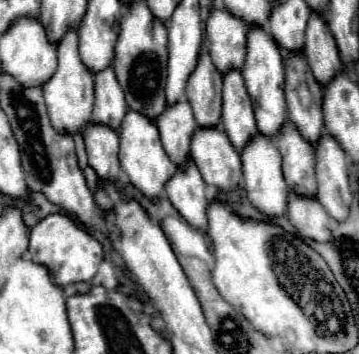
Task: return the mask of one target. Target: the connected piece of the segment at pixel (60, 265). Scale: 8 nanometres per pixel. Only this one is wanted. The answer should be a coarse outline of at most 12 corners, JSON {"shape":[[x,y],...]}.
{"shape":[[64,214],[30,230],[28,252],[62,288],[90,282],[100,242]]}

